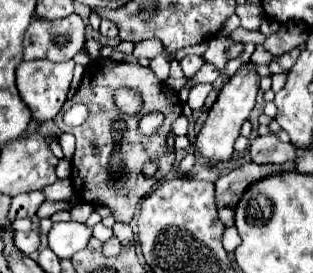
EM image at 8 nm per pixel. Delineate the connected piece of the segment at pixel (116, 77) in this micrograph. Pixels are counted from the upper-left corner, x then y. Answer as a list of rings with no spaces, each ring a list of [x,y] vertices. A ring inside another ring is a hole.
[[[97,58],[91,60],[91,64],[85,68],[83,80],[77,88],[77,94],[73,102],[85,104],[89,108],[87,120],[79,128],[71,128],[71,132],[77,138],[77,150],[73,154],[73,188],[75,196],[83,198],[83,202],[89,202],[93,206],[109,206],[113,210],[113,216],[117,222],[131,222],[135,208],[143,196],[147,196],[157,184],[161,184],[163,176],[171,170],[171,166],[159,166],[157,174],[153,178],[143,176],[141,168],[151,158],[161,158],[163,162],[171,160],[171,152],[167,150],[167,136],[169,126],[175,118],[181,116],[183,102],[175,90],[171,90],[167,84],[157,80],[157,76],[149,70],[139,66],[137,60],[131,62],[117,62],[111,58]],[[117,88],[133,88],[141,92],[143,96],[143,110],[147,112],[161,112],[165,116],[163,124],[153,136],[143,136],[139,132],[139,120],[141,116],[125,116],[117,110],[113,104],[113,92]],[[97,142],[99,154],[93,154],[91,144]]]

